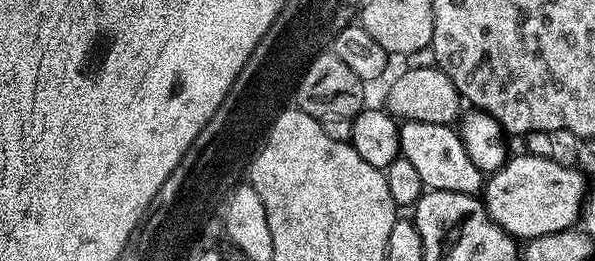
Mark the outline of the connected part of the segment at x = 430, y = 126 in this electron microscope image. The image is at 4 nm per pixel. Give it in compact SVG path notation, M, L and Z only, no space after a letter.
M403 121L400 124L400 155L417 168L428 190L454 190L458 194L476 196L486 183L485 173L470 162L470 154L466 154L460 133L452 124Z

